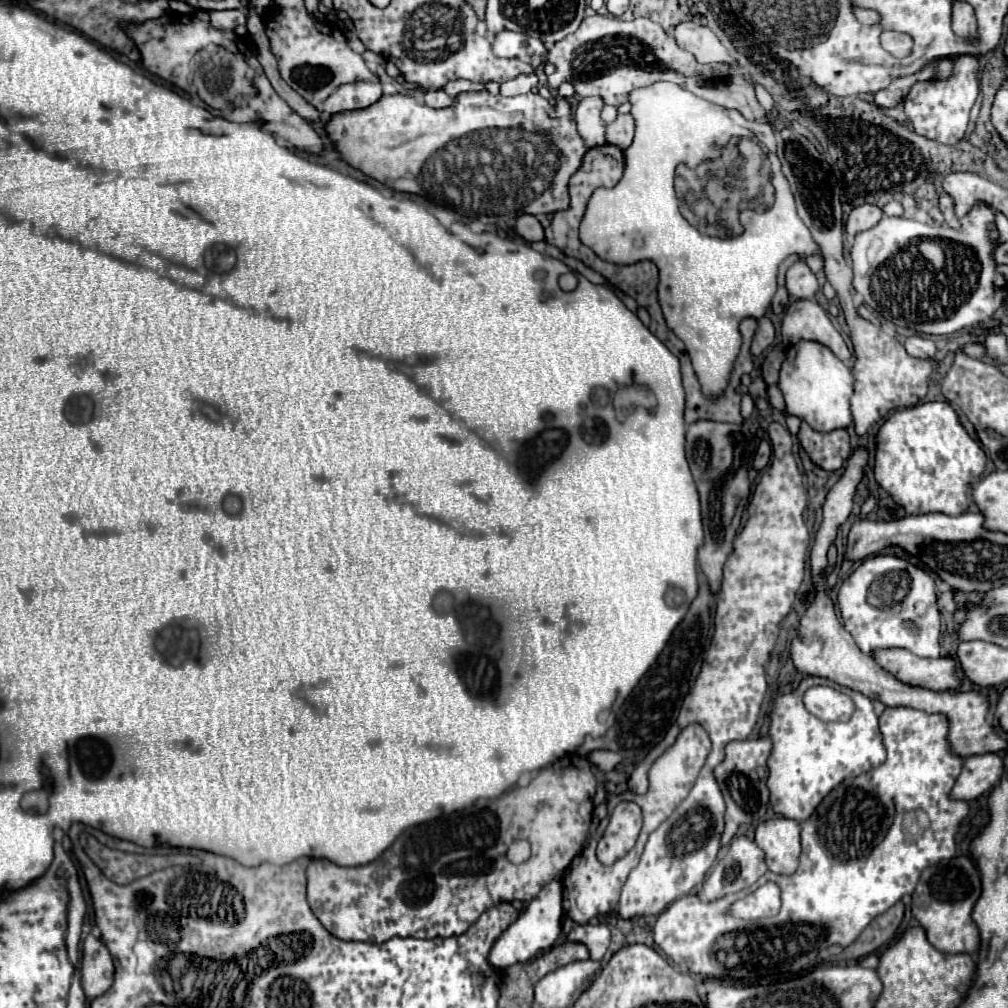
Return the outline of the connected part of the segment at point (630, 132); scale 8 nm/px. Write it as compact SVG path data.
M618 115L614 123L606 127L606 143L616 145L620 149L628 149L634 137L634 119L632 115Z

